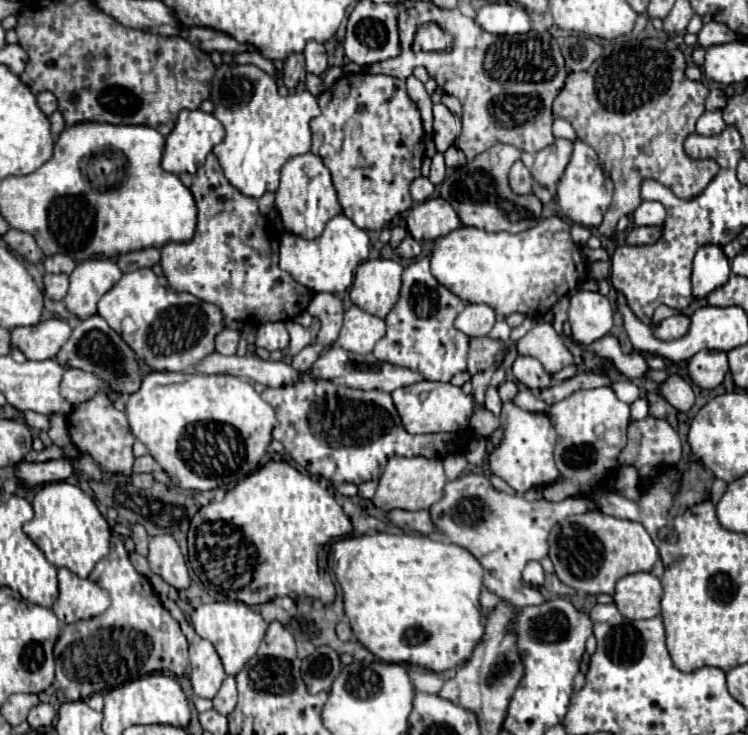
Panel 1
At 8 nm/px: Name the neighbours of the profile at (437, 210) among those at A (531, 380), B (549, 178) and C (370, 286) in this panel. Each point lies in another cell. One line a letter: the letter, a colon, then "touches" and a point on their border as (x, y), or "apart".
A: apart
B: apart
C: apart

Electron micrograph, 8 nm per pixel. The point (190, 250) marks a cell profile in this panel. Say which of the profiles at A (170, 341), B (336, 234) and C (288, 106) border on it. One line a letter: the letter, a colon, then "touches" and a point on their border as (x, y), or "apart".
A: touches (197, 298)
B: touches (287, 271)
C: touches (229, 179)

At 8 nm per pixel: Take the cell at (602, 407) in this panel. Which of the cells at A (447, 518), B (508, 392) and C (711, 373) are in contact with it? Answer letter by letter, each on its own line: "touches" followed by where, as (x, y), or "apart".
A: touches (562, 500)
B: apart
C: apart

